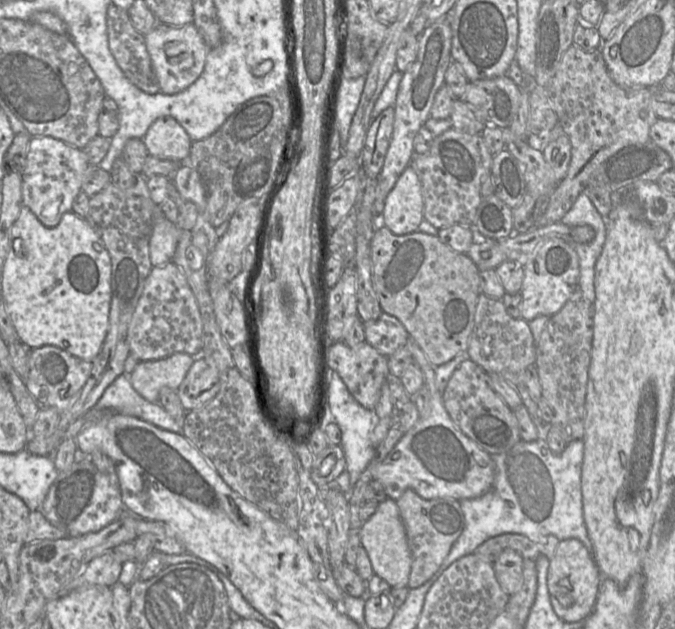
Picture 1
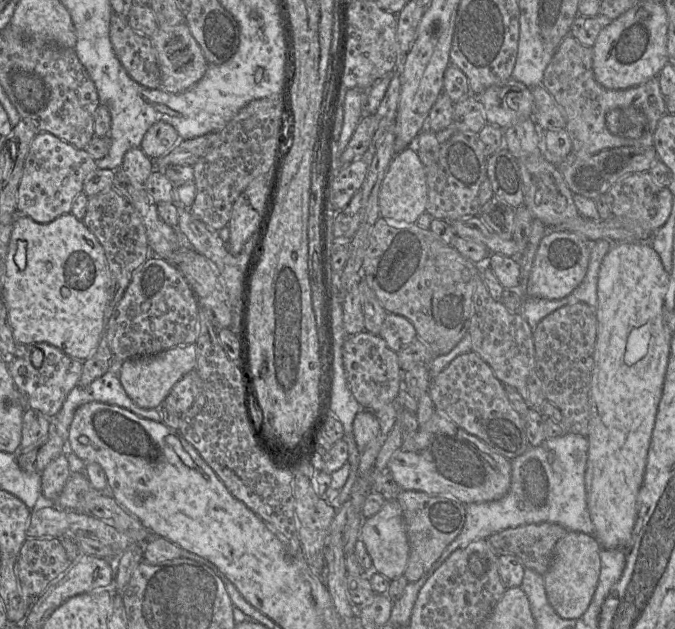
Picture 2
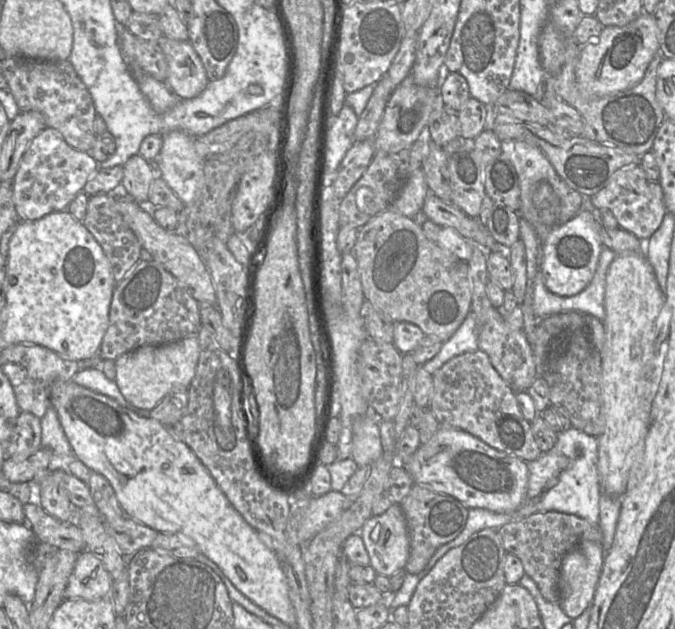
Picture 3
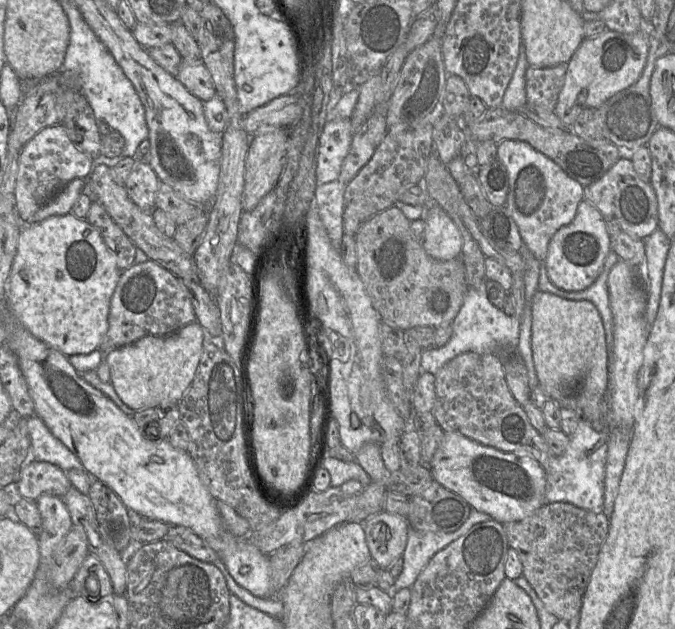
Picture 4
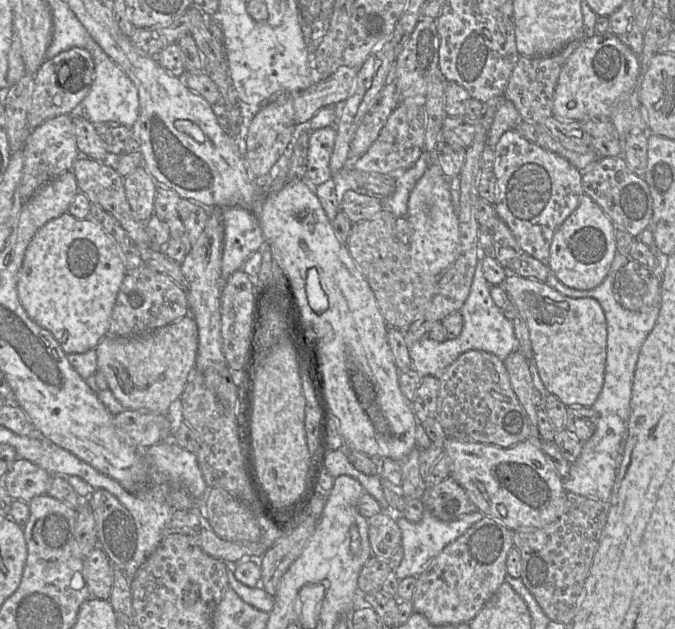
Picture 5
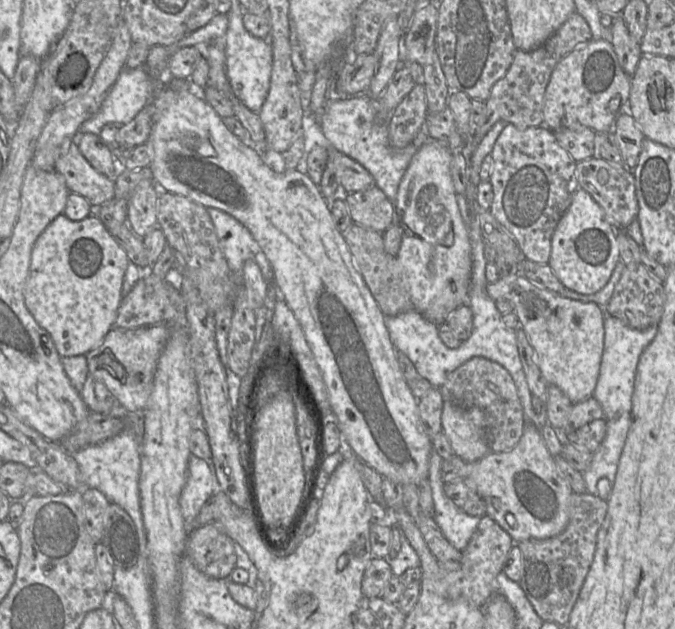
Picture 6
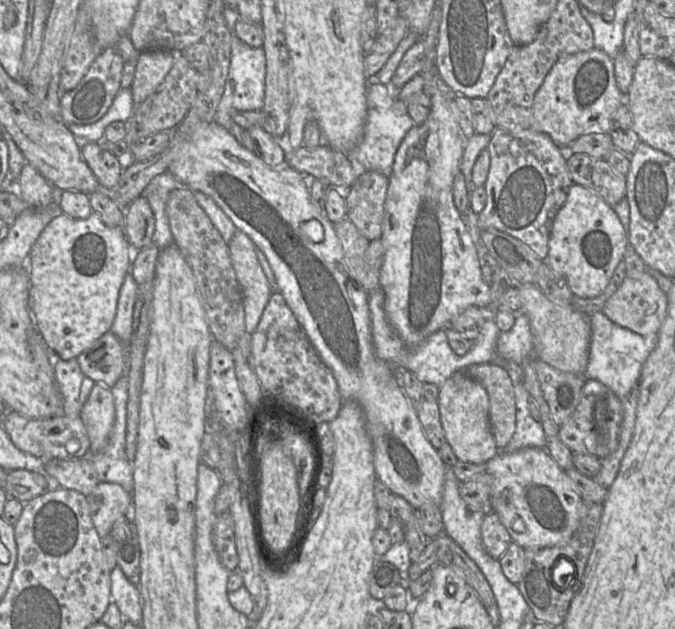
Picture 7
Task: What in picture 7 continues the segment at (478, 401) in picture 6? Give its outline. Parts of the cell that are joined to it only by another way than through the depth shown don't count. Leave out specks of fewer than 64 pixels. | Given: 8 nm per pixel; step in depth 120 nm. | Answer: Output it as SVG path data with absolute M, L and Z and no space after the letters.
M494 363L474 364L464 371L480 382L488 393L490 426L500 452L516 429L515 391L510 375Z

